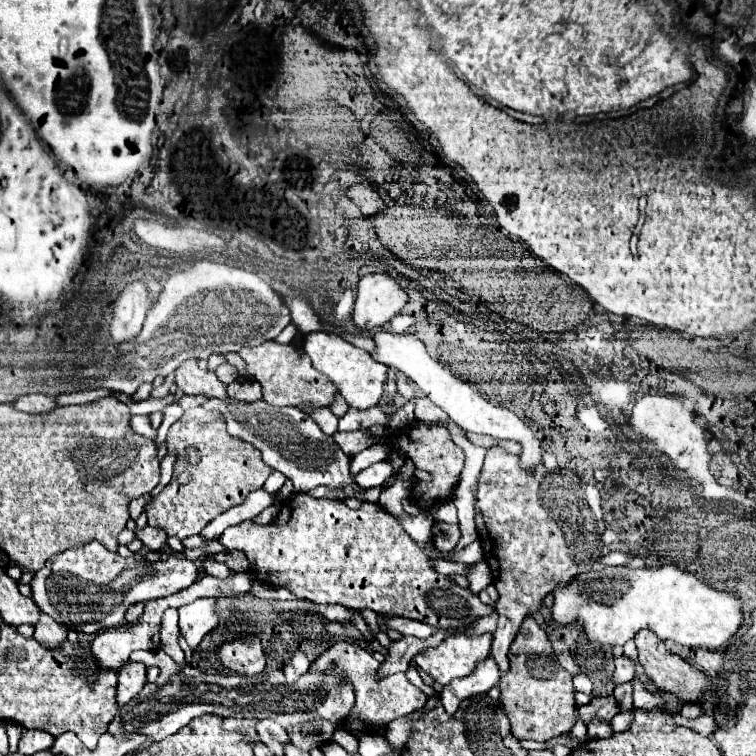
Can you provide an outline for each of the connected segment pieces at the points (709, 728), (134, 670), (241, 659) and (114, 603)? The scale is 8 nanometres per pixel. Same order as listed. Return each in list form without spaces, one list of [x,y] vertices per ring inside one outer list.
[[[674,714],[674,718],[676,718],[676,722],[678,724],[682,724],[682,726],[688,726],[688,728],[692,728],[694,732],[698,732],[698,734],[702,734],[702,736],[710,736],[710,734],[714,734],[716,730],[718,730],[718,724],[716,724],[716,720],[712,718],[712,716],[698,716],[696,720],[684,720],[680,714]]]
[[[128,662],[118,672],[118,688],[116,688],[116,704],[124,706],[130,702],[146,684],[146,666],[138,662]]]
[[[250,634],[250,638],[238,636],[230,642],[222,642],[220,646],[216,646],[214,652],[224,668],[240,676],[256,676],[264,672],[266,660],[260,638],[256,634]]]
[[[88,542],[80,548],[64,550],[52,556],[40,568],[32,582],[32,598],[38,608],[68,630],[96,634],[124,622],[126,610],[136,602],[170,596],[198,580],[198,568],[186,558],[170,556],[166,562],[148,562],[146,558],[122,558],[106,550],[100,542]]]

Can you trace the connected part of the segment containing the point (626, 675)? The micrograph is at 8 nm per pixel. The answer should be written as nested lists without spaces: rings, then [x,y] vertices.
[[[622,656],[622,658],[616,658],[614,664],[616,664],[616,670],[614,670],[612,682],[614,682],[616,686],[618,686],[618,684],[624,684],[624,682],[630,682],[632,676],[634,676],[634,666],[632,666],[632,662],[630,662],[626,656]]]

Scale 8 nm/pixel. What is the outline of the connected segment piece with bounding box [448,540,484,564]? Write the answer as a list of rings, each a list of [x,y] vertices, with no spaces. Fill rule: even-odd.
[[[480,540],[472,542],[462,552],[451,551],[448,554],[450,554],[450,561],[462,562],[462,564],[472,564],[472,562],[478,562],[480,558],[484,558],[484,550],[482,550],[482,542]]]

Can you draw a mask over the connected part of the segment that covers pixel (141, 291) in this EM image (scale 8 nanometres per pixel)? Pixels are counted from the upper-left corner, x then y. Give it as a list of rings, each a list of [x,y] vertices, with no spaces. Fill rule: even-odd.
[[[132,282],[120,292],[110,324],[110,334],[116,346],[140,334],[148,306],[148,290],[142,282]]]

